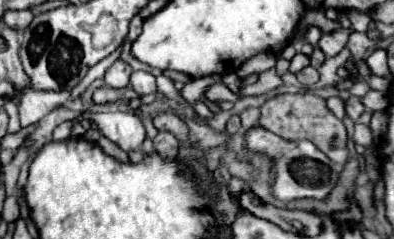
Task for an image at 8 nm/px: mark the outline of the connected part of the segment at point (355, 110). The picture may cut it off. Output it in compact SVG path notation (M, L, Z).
M351 96L345 104L346 114L353 120L356 121L364 110L365 106L359 101L359 98Z

